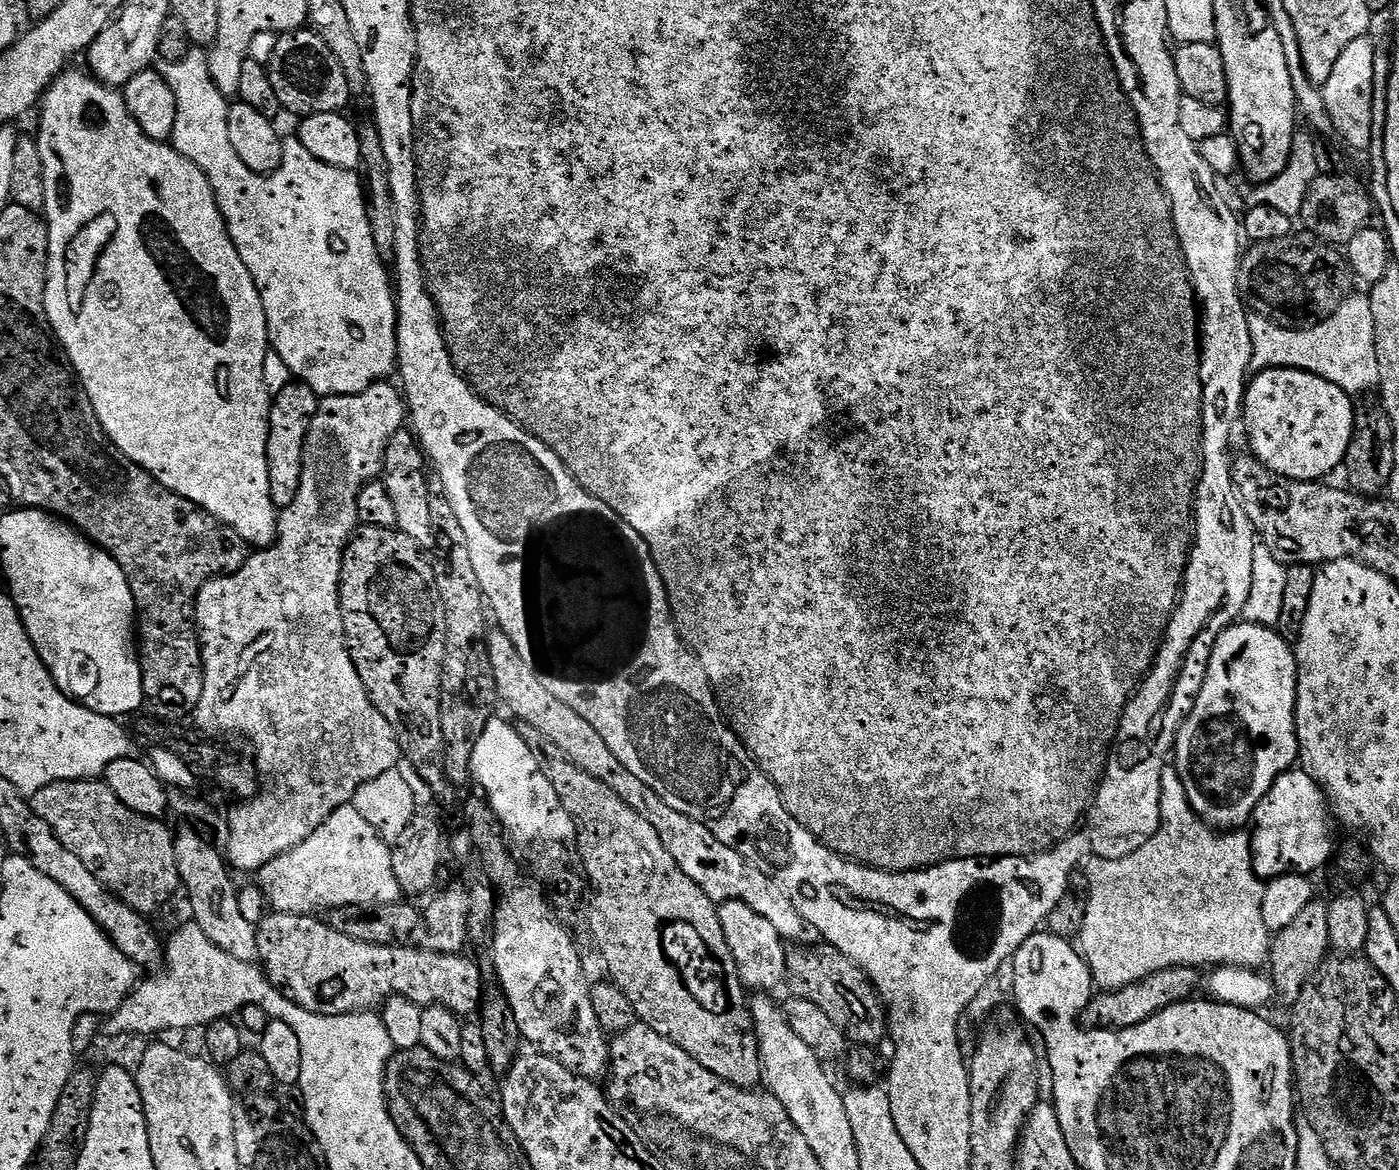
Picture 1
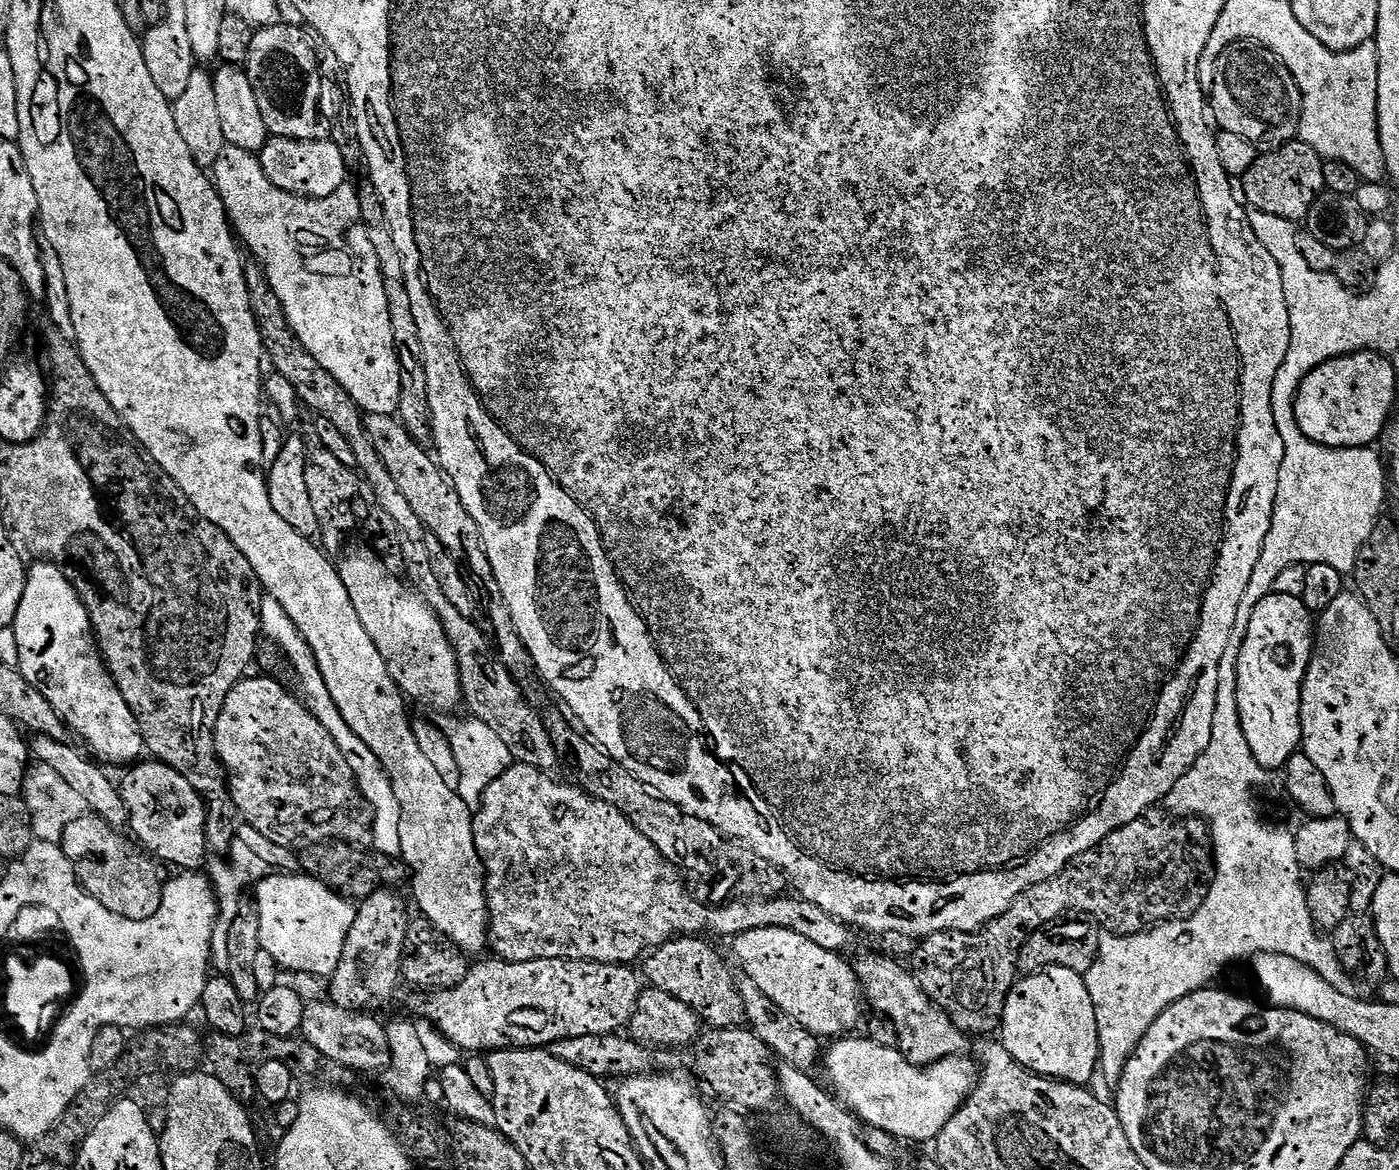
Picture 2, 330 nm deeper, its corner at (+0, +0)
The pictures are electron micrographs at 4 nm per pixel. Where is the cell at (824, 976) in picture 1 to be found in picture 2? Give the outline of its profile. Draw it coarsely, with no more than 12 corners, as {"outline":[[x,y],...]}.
{"outline":[[1163,807],[910,971],[960,1032],[999,1029],[1027,933],[1085,912],[1133,936],[1200,909],[1203,823]]}

